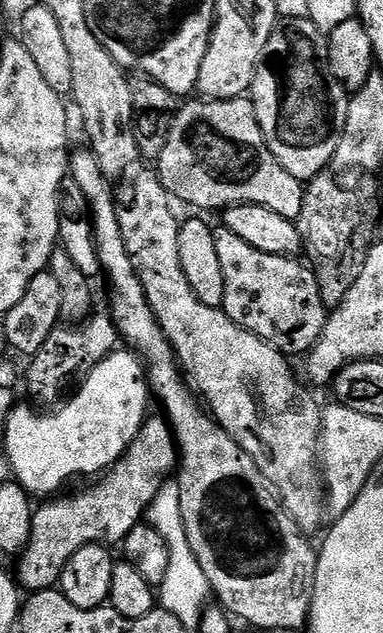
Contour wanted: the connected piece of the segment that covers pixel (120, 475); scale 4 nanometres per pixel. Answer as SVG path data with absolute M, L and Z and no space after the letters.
M148 418L137 433L133 445L129 445L115 466L96 482L100 482L96 487L79 491L76 495L48 498L44 507L34 508L31 536L26 549L17 559L17 582L24 592L52 590L77 549L94 543L122 544L124 537L144 522L157 493L161 493L163 486L176 474L179 461L179 448L175 445L171 424L166 418L158 418Z

